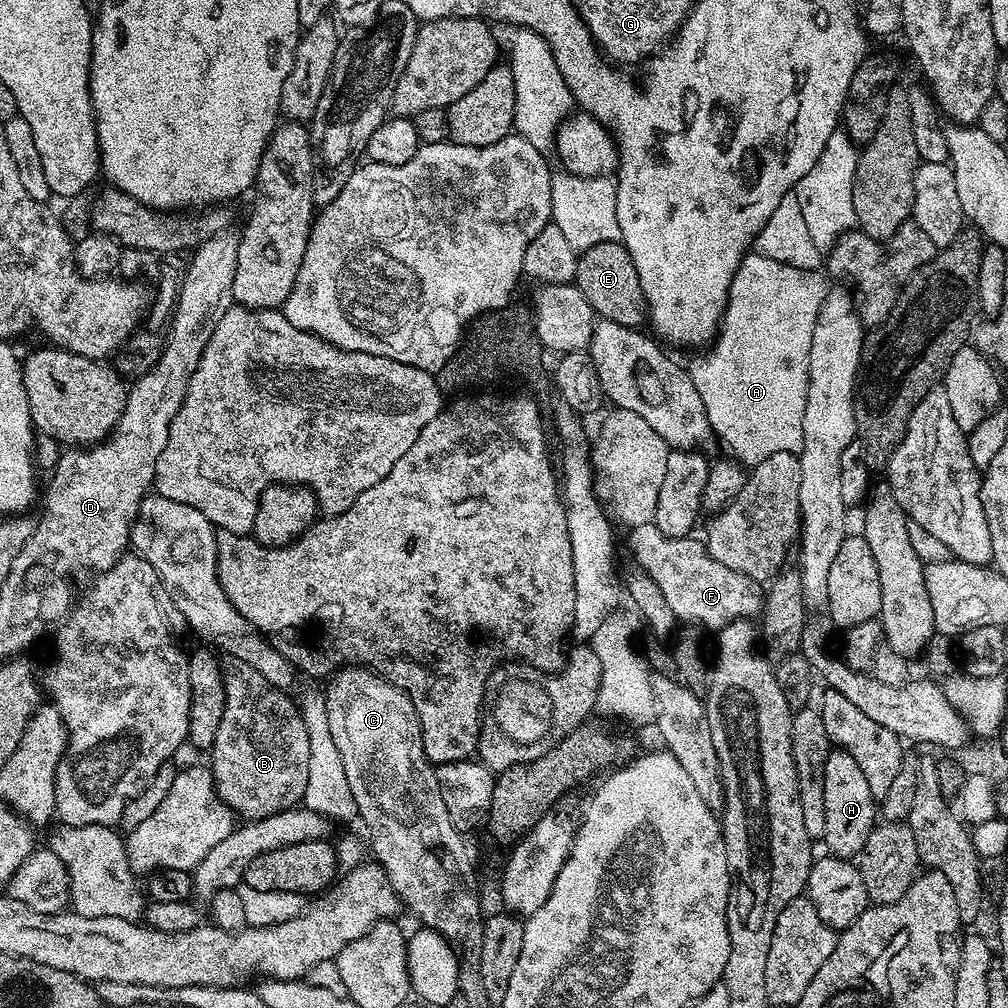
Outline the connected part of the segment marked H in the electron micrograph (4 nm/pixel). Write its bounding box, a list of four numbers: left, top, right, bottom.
[822,750,878,860]

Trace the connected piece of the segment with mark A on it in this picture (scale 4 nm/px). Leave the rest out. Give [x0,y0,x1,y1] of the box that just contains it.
[687,254,826,466]

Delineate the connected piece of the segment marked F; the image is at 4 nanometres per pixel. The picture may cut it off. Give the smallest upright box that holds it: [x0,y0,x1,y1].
[627,523,764,630]

